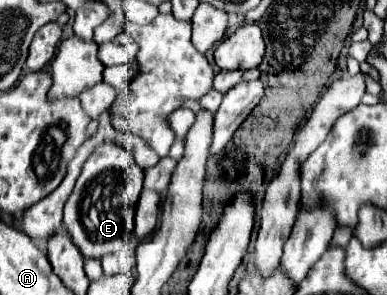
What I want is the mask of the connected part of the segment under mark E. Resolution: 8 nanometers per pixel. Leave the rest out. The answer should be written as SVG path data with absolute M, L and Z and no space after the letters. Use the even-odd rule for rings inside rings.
M116 141L100 143L86 159L72 195L64 205L64 227L84 259L118 253L128 245L134 231L134 209L142 193L144 171L136 165L134 153Z

